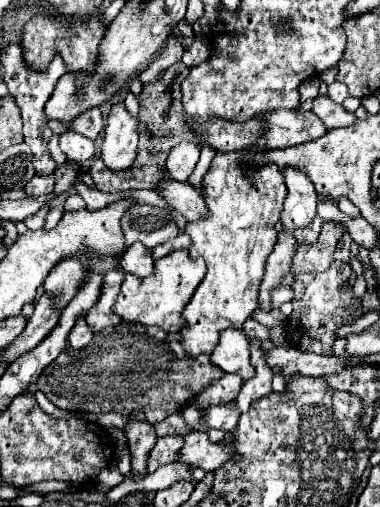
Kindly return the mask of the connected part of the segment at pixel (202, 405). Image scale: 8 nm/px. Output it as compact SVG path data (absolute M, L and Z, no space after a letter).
M224 374L218 380L212 380L204 390L200 390L194 396L194 404L200 410L206 410L214 404L236 404L236 396L240 394L242 388L242 378L234 374Z

